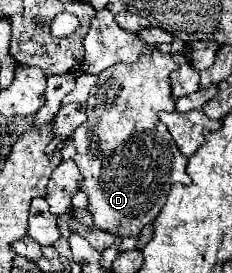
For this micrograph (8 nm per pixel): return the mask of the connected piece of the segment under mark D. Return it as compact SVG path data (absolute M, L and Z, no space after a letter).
M155 52L151 56L139 56L139 60L133 64L115 64L111 68L105 68L89 92L87 122L75 130L71 140L77 148L75 164L83 176L79 188L87 194L87 210L91 212L95 226L103 232L119 238L139 236L143 226L157 218L163 194L169 194L169 188L175 182L189 182L189 176L185 172L187 158L179 152L167 126L157 116L161 110L175 110L169 82L169 74L175 68L177 64L169 54Z

